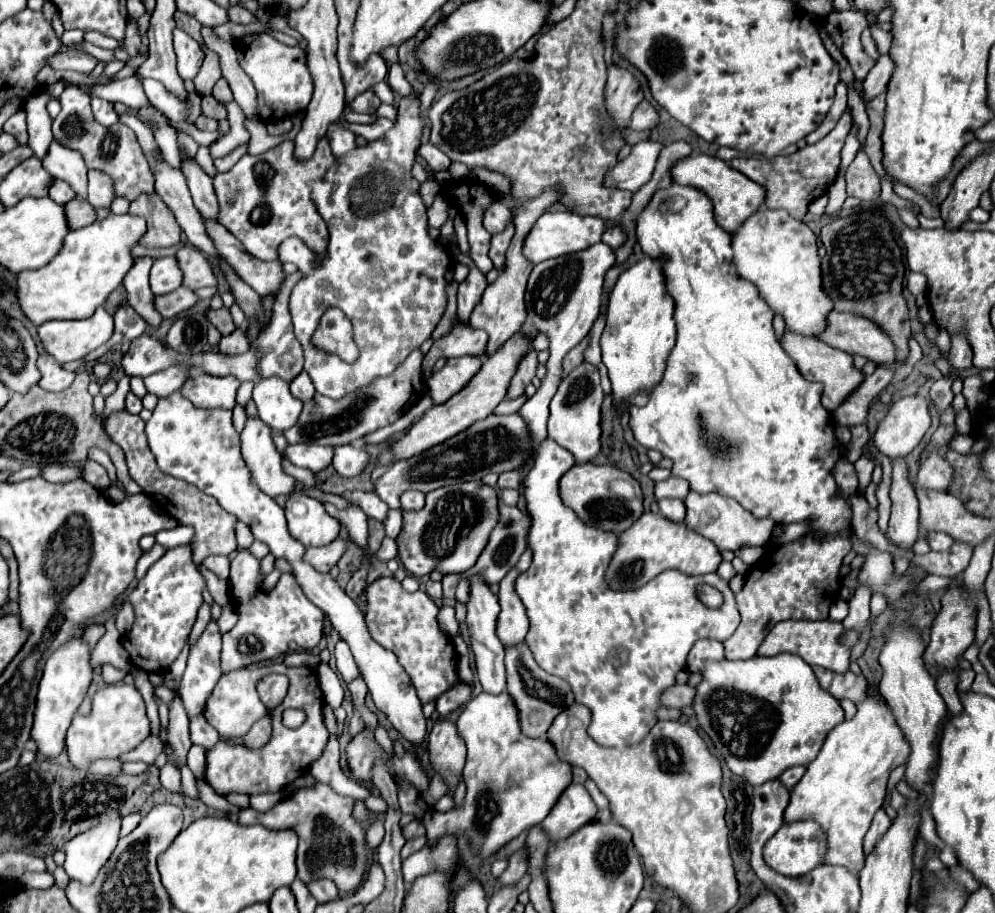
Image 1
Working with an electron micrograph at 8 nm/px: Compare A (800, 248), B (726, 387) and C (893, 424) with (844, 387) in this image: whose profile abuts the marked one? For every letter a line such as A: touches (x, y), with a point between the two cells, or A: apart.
A: touches (800, 334)
B: touches (805, 378)
C: apart

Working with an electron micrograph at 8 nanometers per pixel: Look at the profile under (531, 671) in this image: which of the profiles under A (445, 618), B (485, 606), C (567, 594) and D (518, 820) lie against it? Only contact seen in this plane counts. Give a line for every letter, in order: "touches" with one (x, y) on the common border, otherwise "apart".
A: apart
B: touches (504, 669)
C: touches (548, 672)
D: touches (519, 718)

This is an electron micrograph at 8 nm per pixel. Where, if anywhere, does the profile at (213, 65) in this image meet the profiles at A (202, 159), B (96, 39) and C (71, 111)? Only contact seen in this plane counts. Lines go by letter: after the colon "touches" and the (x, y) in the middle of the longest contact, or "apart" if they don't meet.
A: apart
B: apart
C: apart

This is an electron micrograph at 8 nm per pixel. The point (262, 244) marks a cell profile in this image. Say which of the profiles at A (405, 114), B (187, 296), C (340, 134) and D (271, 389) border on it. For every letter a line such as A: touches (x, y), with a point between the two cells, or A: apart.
A: touches (304, 240)
B: apart
C: touches (330, 147)
D: apart

